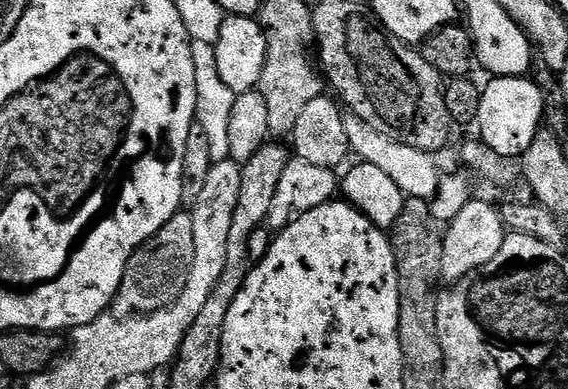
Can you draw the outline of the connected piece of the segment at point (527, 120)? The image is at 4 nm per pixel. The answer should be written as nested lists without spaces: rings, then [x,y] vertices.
[[[496,76],[487,79],[482,88],[480,110],[476,121],[477,135],[487,148],[503,161],[520,158],[538,132],[543,131],[546,118],[546,95],[533,79],[526,76]]]

